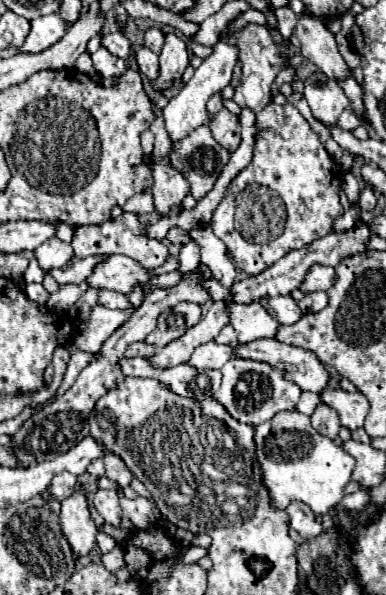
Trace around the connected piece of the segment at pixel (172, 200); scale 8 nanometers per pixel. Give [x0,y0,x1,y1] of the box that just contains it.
[150,106,190,214]

